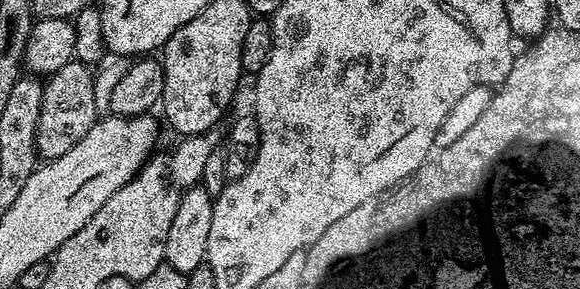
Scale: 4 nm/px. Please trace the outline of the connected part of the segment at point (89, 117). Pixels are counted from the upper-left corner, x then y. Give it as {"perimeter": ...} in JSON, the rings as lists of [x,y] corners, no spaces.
{"perimeter":[[[73,60],[47,77],[35,132],[36,151],[41,159],[52,161],[65,155],[98,120],[96,90],[89,70],[85,63]]]}

